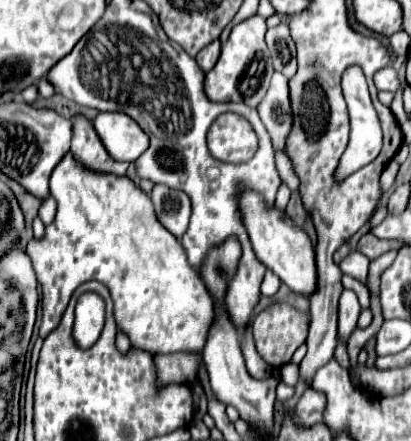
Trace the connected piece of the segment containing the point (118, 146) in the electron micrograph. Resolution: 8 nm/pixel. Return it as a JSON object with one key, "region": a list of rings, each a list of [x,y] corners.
{"region":[[[100,113],[94,117],[94,129],[116,161],[134,163],[150,145],[150,137],[126,113]]]}

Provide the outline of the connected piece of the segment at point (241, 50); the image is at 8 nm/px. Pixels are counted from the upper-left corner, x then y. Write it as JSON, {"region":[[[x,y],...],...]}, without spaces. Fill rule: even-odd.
{"region":[[[254,15],[232,29],[228,41],[222,45],[222,53],[216,67],[206,73],[204,91],[210,101],[236,101],[252,107],[262,101],[270,83],[270,75],[274,71],[268,47],[264,43],[264,33],[266,21],[260,15]]]}

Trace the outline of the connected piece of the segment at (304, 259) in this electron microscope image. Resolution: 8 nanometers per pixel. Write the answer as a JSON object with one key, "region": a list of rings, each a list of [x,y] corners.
{"region":[[[244,191],[242,197],[240,197],[240,209],[242,209],[242,219],[244,219],[244,225],[248,229],[248,235],[250,235],[250,241],[252,241],[252,247],[254,247],[256,257],[270,271],[274,271],[280,277],[280,281],[290,291],[294,291],[294,293],[304,295],[304,297],[310,299],[316,293],[316,289],[318,289],[316,253],[314,253],[314,247],[312,247],[310,237],[300,227],[296,227],[286,217],[286,213],[276,211],[274,207],[268,209],[262,203],[262,197],[258,197],[256,193]]]}

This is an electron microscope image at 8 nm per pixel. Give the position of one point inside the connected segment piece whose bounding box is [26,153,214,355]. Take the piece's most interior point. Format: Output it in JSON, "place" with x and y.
{"place":[105,229]}

